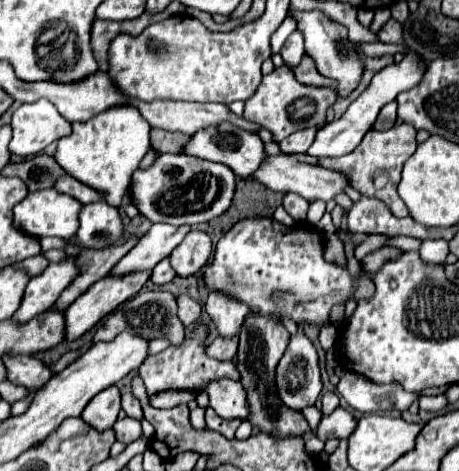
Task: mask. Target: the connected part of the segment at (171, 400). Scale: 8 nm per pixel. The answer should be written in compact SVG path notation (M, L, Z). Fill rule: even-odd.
M167 390L150 397L150 404L159 409L173 408L179 404L187 404L196 398L196 392L189 390Z

